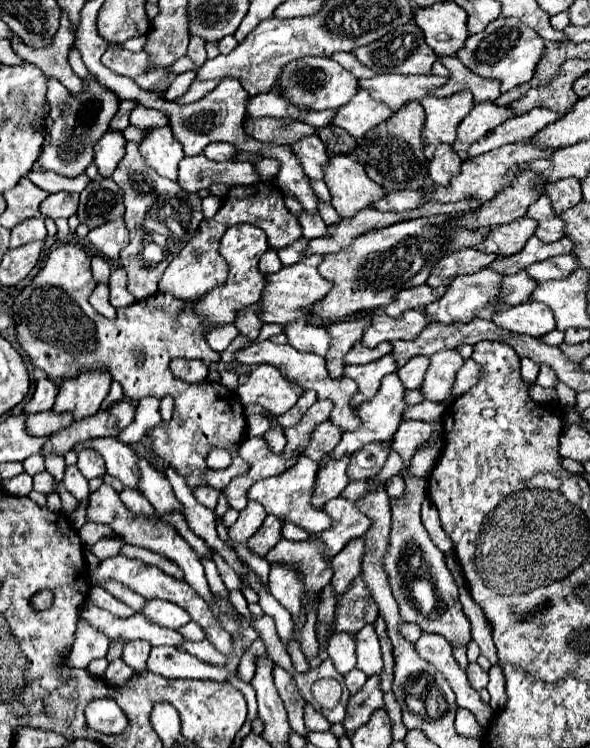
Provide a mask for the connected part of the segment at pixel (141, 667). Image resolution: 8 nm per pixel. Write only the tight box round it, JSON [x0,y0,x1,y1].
[123,640,151,674]

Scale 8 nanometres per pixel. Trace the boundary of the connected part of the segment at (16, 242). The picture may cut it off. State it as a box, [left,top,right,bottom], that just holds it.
[11,216,47,248]

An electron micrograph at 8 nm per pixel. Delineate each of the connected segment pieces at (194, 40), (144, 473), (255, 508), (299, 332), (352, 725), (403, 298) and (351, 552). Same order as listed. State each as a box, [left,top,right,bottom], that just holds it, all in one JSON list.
[[187,36,207,66],[137,456,181,512],[229,500,267,542],[283,320,331,356],[343,674,383,730],[385,284,441,318],[331,538,365,594]]

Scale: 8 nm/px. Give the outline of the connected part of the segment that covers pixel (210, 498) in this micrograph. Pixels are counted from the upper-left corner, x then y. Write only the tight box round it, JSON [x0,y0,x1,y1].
[193,486,220,510]

